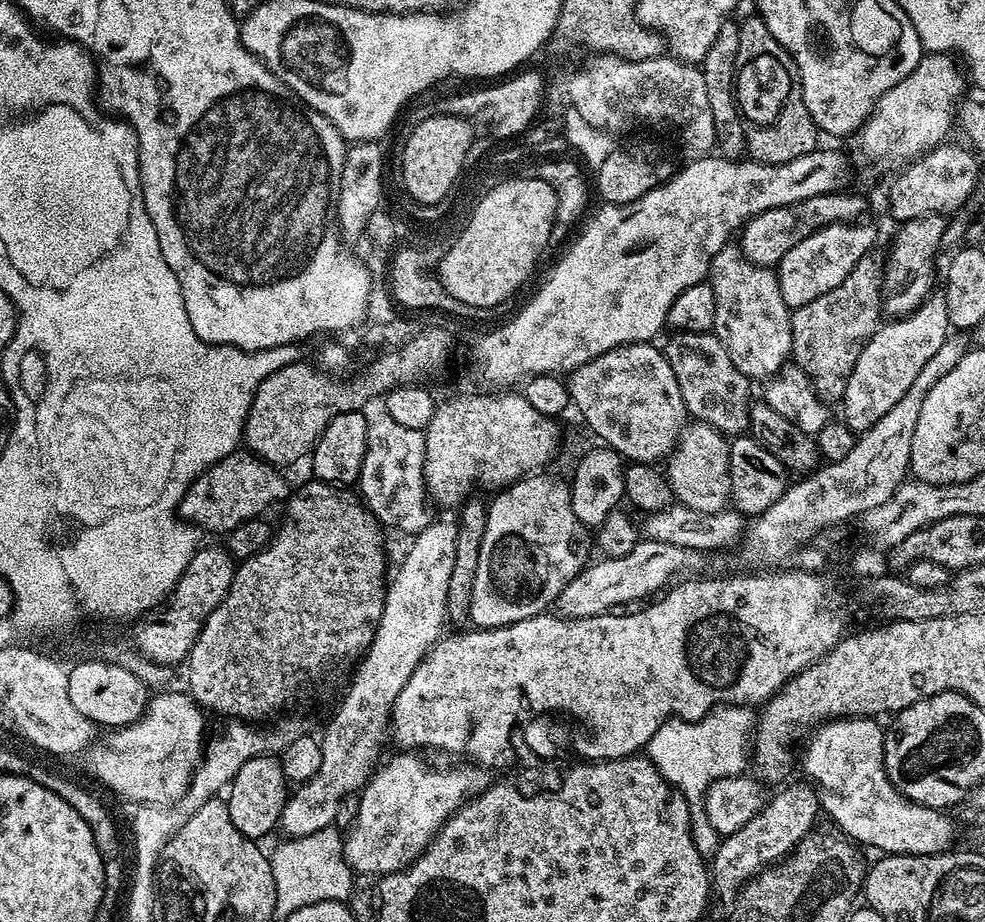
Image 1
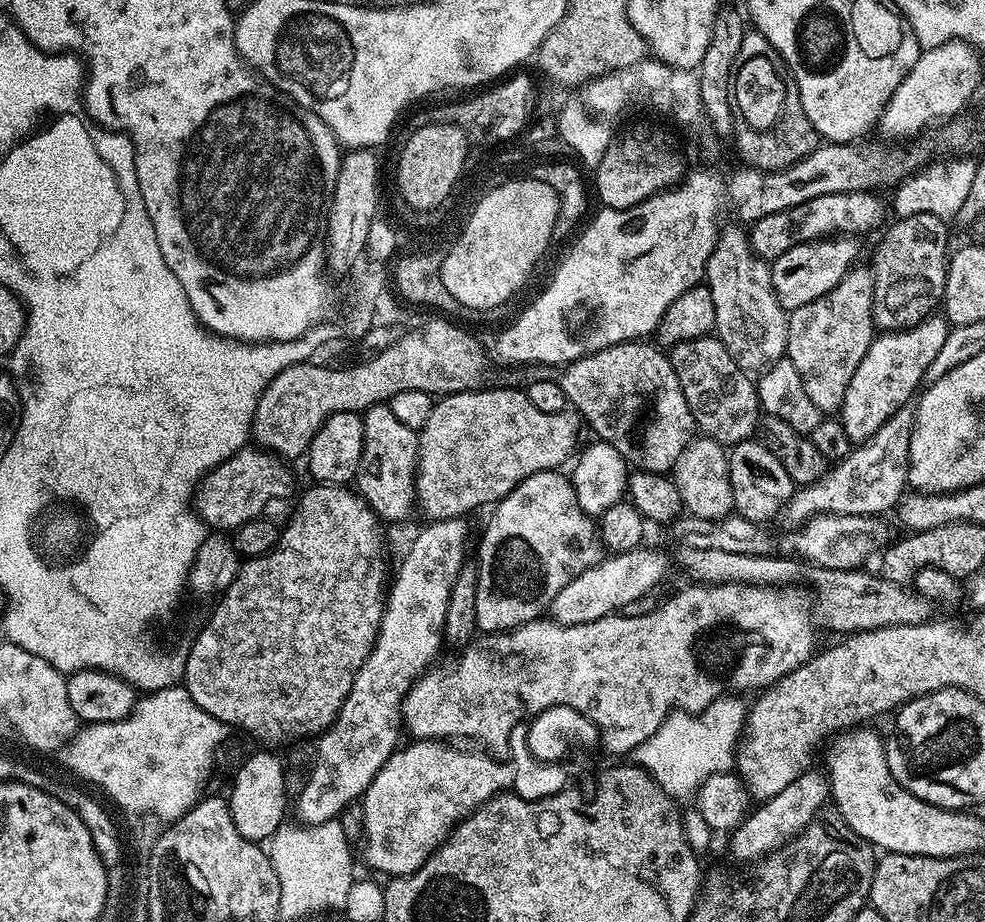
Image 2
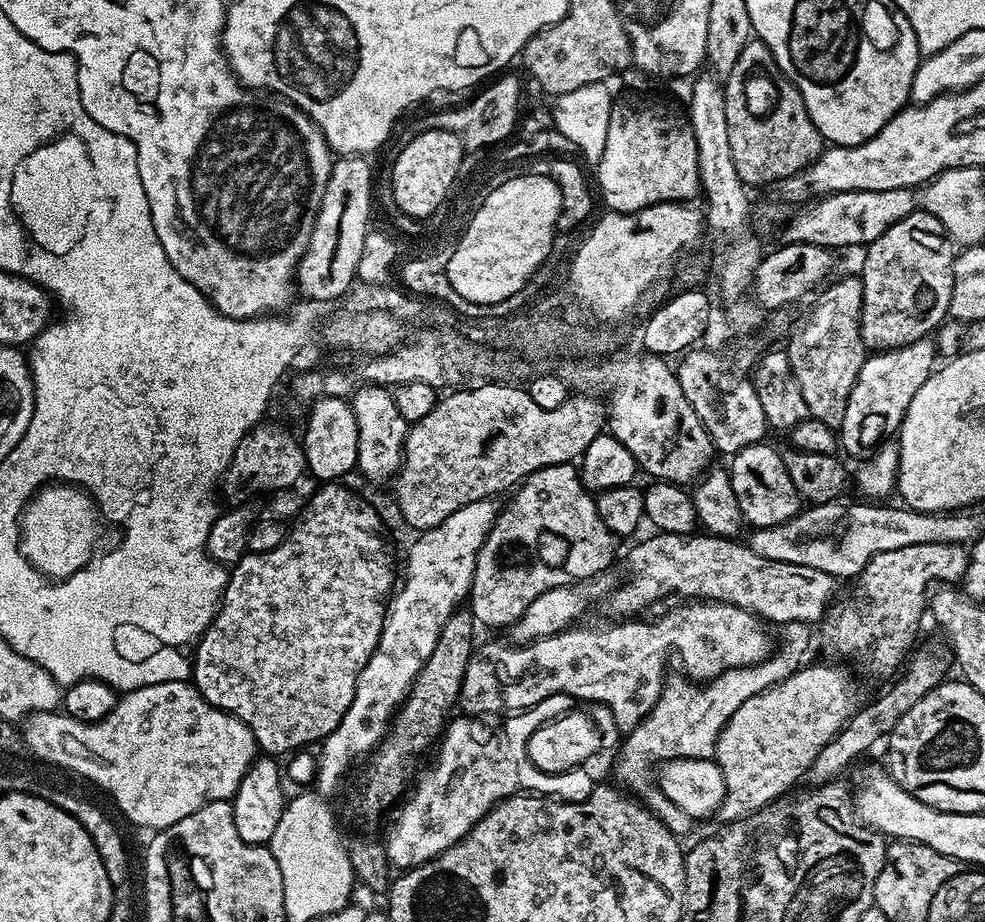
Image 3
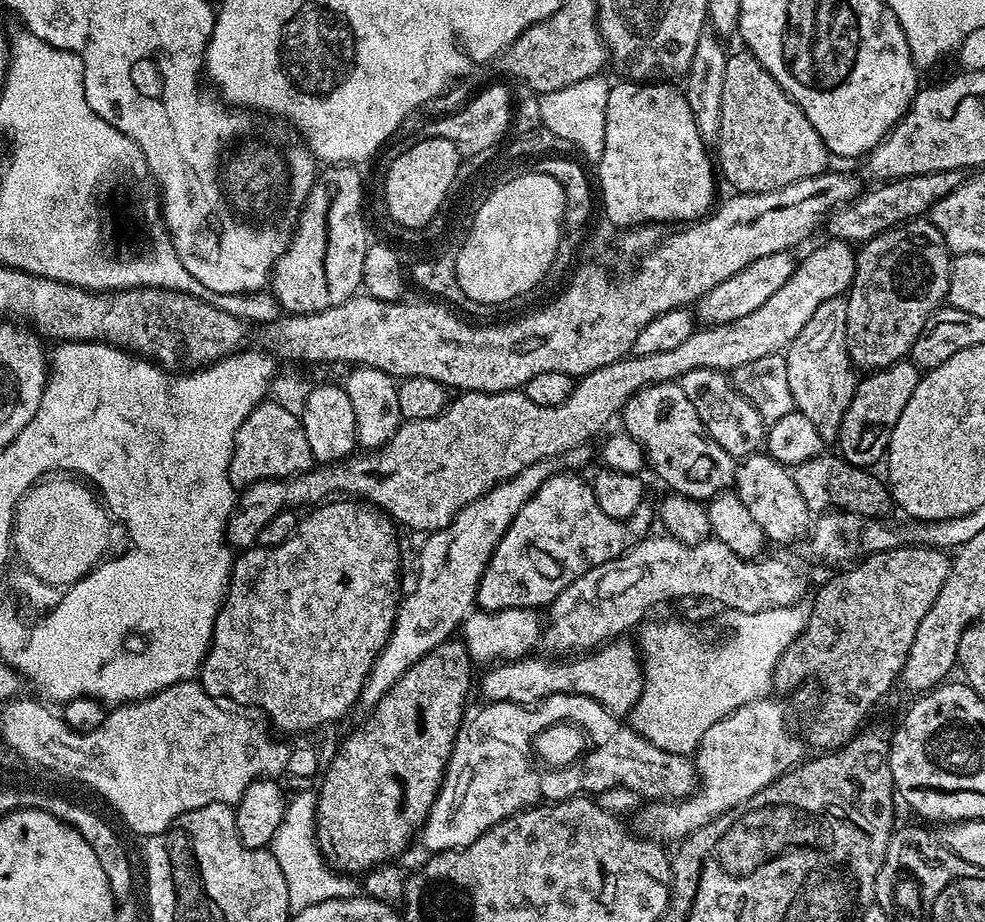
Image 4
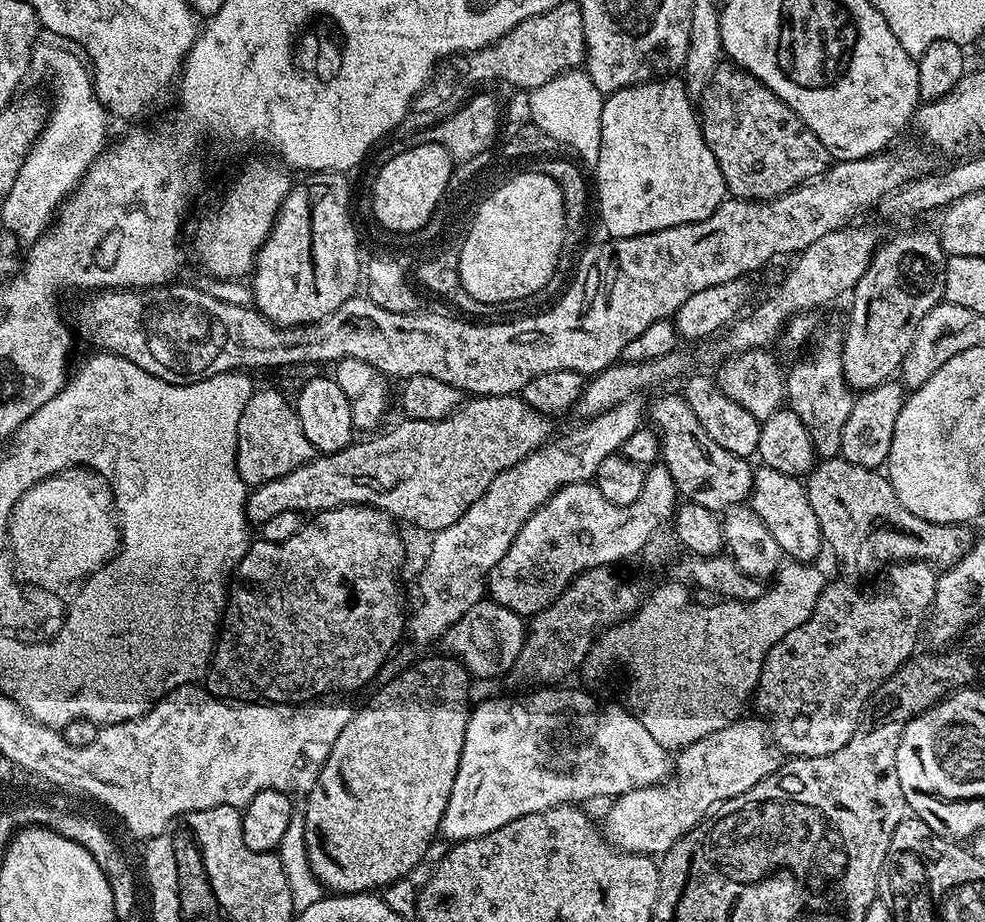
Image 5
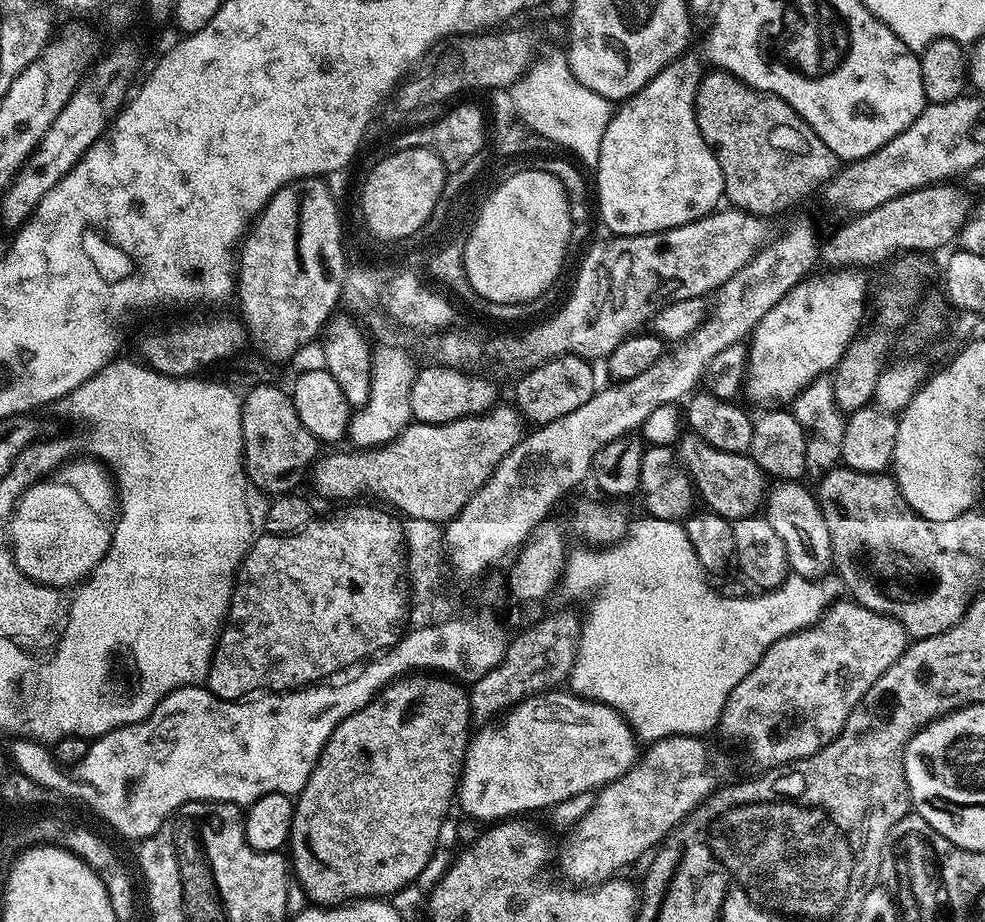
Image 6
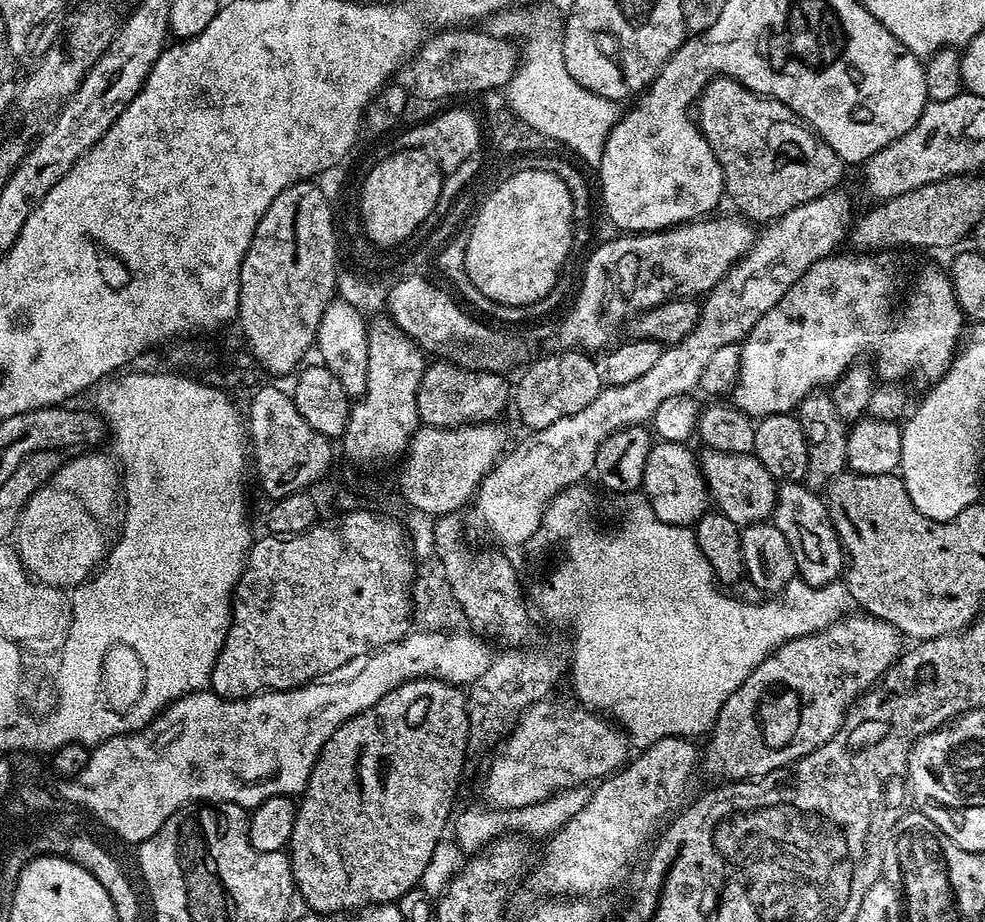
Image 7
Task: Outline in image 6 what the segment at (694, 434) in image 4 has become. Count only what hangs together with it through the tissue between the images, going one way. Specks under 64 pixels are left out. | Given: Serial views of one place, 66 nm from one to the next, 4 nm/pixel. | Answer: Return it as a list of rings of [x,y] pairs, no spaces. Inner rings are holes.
[[[684,434],[678,440],[678,456],[688,473],[695,491],[705,500],[713,512],[733,522],[755,516],[761,511],[766,499],[766,475],[752,459],[742,452],[727,452],[710,446],[701,436]]]

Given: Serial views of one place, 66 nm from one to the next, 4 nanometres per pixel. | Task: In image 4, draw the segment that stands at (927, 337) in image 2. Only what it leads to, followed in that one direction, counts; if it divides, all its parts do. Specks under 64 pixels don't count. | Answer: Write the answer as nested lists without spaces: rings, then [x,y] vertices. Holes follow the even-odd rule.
[[[901,362],[873,370],[857,383],[846,418],[840,423],[838,452],[846,462],[871,469],[876,466],[872,464],[885,459],[894,426],[898,426],[898,418],[902,418],[902,410],[906,410],[906,402],[910,402],[910,394],[914,394],[921,375],[921,369],[915,363]]]

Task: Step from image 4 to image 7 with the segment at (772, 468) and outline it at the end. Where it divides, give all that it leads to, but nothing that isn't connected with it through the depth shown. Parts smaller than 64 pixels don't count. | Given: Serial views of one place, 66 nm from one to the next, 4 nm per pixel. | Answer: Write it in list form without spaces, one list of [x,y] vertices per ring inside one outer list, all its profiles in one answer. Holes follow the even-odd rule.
[[[804,482],[781,483],[776,490],[776,505],[771,519],[778,530],[786,534],[786,542],[790,542],[790,554],[794,554],[799,579],[815,588],[823,588],[841,579],[846,568],[844,548],[828,516],[827,503],[815,491]]]

